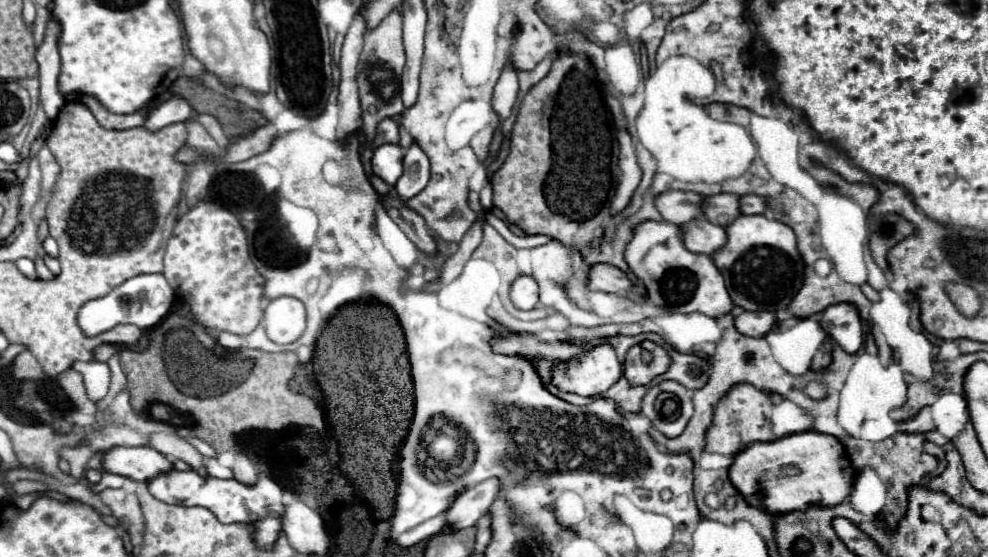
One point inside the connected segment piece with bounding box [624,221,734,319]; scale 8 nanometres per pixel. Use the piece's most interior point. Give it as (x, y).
(682, 282)

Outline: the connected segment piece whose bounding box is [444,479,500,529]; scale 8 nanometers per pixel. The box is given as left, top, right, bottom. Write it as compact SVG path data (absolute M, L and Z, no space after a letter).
M488 479L478 483L476 487L466 489L452 507L444 513L444 525L452 525L454 529L472 527L482 513L494 503L500 493L500 479Z

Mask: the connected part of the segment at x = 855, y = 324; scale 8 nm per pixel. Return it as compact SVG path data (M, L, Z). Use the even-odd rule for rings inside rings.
M854 303L830 305L824 309L820 325L846 353L856 353L862 347L862 323L858 307Z

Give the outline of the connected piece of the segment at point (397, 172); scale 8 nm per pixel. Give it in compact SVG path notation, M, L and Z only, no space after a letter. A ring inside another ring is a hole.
M382 145L372 153L372 171L386 185L394 187L402 175L404 149L400 145Z

